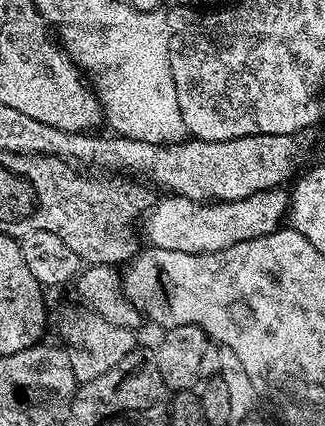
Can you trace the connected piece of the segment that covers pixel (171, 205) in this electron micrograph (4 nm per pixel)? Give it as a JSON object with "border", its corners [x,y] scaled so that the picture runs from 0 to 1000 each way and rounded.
{"border":[[[828,439],[748,467],[625,472],[563,458],[514,455],[511,467],[477,474],[446,498],[449,552],[458,577],[545,589],[674,589],[702,575],[726,575],[754,561],[822,552],[858,540],[855,523],[883,512],[895,460],[868,439]]]}

